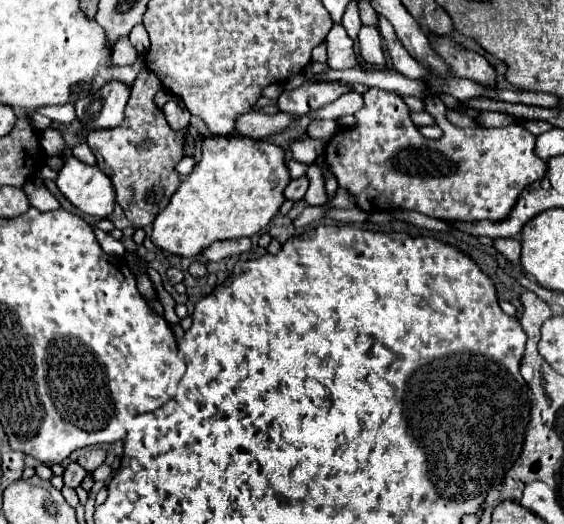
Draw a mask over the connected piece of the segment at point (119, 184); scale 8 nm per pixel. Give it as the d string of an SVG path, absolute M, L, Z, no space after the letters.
M142 69L132 85L122 125L116 129L92 131L86 139L98 159L98 167L112 179L116 187L116 201L124 209L132 227L150 225L164 205L162 199L166 197L162 193L174 193L180 185L176 165L184 157L184 135L188 127L176 131L168 125L162 109L154 105L158 89L162 89L162 83L154 77L154 73Z

